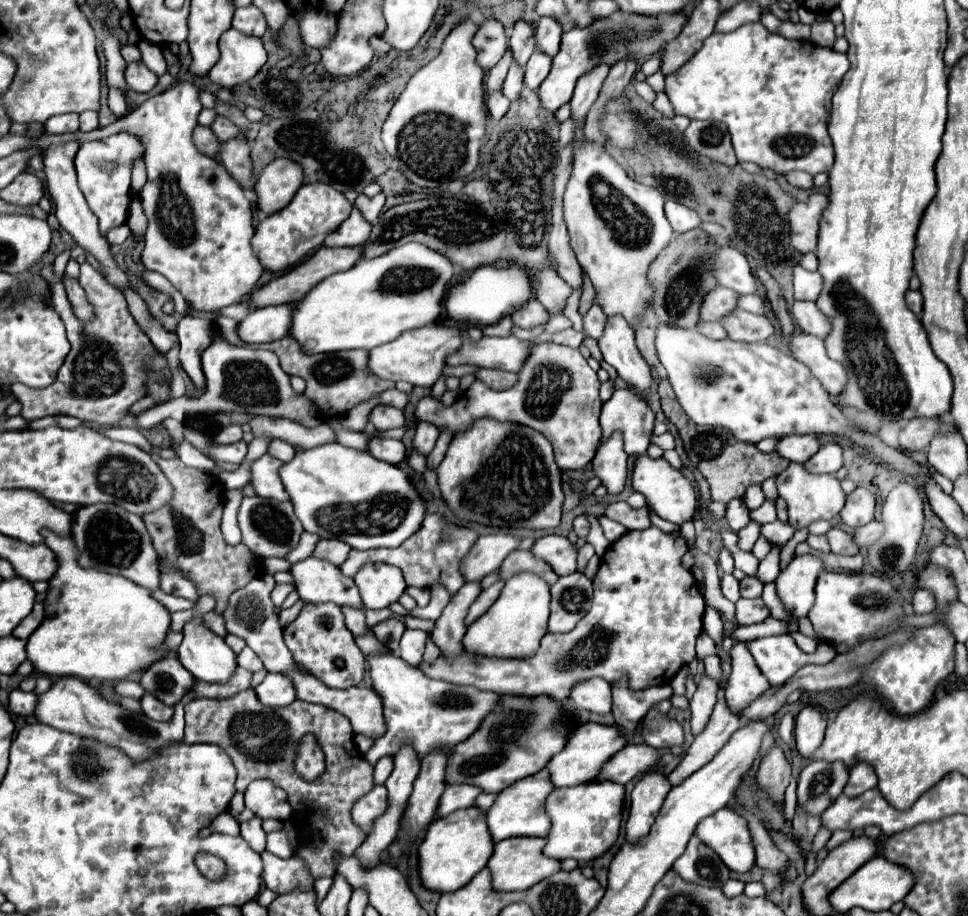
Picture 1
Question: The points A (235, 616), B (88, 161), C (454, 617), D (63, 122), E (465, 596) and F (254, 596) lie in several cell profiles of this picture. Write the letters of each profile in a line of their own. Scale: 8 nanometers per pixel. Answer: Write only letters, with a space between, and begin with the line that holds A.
A F
B
C E
D

